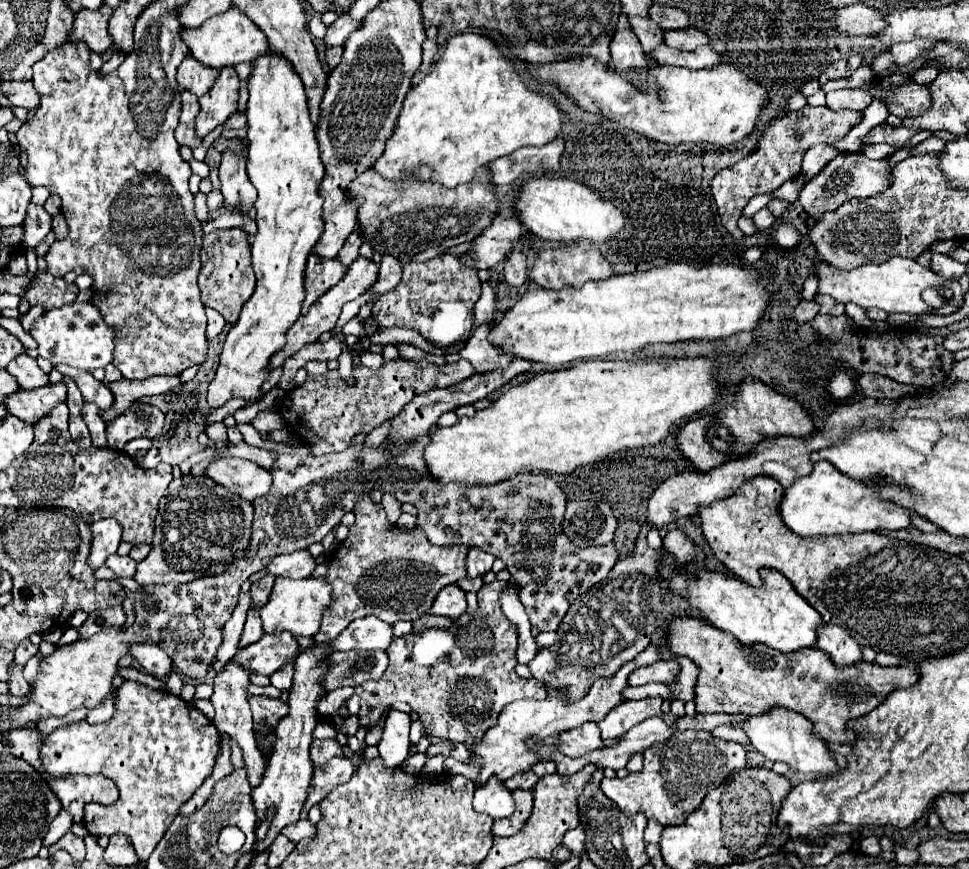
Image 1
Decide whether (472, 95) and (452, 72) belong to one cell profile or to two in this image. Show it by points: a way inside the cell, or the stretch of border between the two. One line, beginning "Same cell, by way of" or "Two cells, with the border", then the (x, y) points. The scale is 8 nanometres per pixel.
Same cell, by way of (467, 82)

